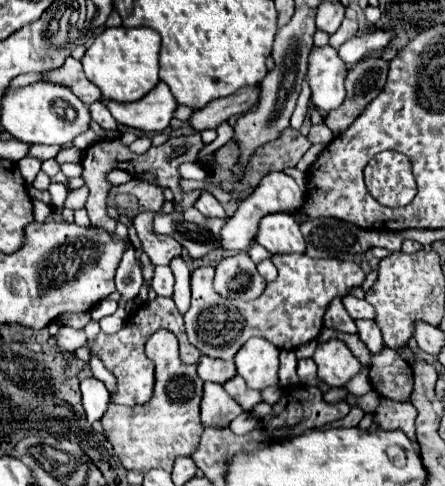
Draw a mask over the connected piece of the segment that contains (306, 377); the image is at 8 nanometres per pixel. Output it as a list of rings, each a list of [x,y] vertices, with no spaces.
[[[304,358],[304,360],[298,360],[298,376],[300,376],[300,382],[302,384],[312,384],[312,386],[318,386],[318,376],[316,376],[316,364],[312,358]]]

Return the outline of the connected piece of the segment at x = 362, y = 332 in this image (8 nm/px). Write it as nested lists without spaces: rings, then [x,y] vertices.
[[[356,320],[356,326],[358,326],[358,336],[360,340],[366,344],[366,348],[376,354],[384,348],[384,342],[382,342],[382,334],[380,334],[380,328],[376,322],[372,320]]]

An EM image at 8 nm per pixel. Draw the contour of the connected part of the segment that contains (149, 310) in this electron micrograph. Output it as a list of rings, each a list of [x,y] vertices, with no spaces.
[[[154,298],[148,304],[140,306],[124,324],[122,330],[118,330],[116,334],[104,334],[100,332],[96,336],[96,340],[92,344],[88,344],[90,352],[94,352],[102,364],[116,376],[118,382],[118,394],[116,394],[116,402],[124,404],[124,406],[136,406],[136,404],[146,404],[152,398],[152,386],[154,386],[154,364],[150,358],[146,358],[144,354],[144,344],[146,340],[156,332],[156,330],[170,330],[176,334],[176,338],[180,340],[180,356],[184,362],[196,362],[200,360],[200,352],[188,342],[186,332],[184,332],[184,322],[182,322],[182,314],[178,312],[176,304],[172,298]]]

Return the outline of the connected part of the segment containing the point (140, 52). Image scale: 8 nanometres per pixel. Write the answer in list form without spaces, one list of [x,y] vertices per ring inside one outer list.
[[[106,28],[82,58],[86,76],[100,88],[102,96],[116,102],[134,102],[148,94],[158,82],[160,34],[150,28]]]

